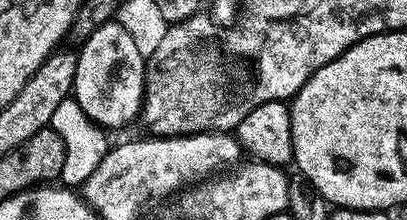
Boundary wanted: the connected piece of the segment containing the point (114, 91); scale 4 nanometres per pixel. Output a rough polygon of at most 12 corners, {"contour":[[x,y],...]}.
{"contour":[[116,21],[81,44],[73,102],[103,129],[139,116],[146,59]]}

